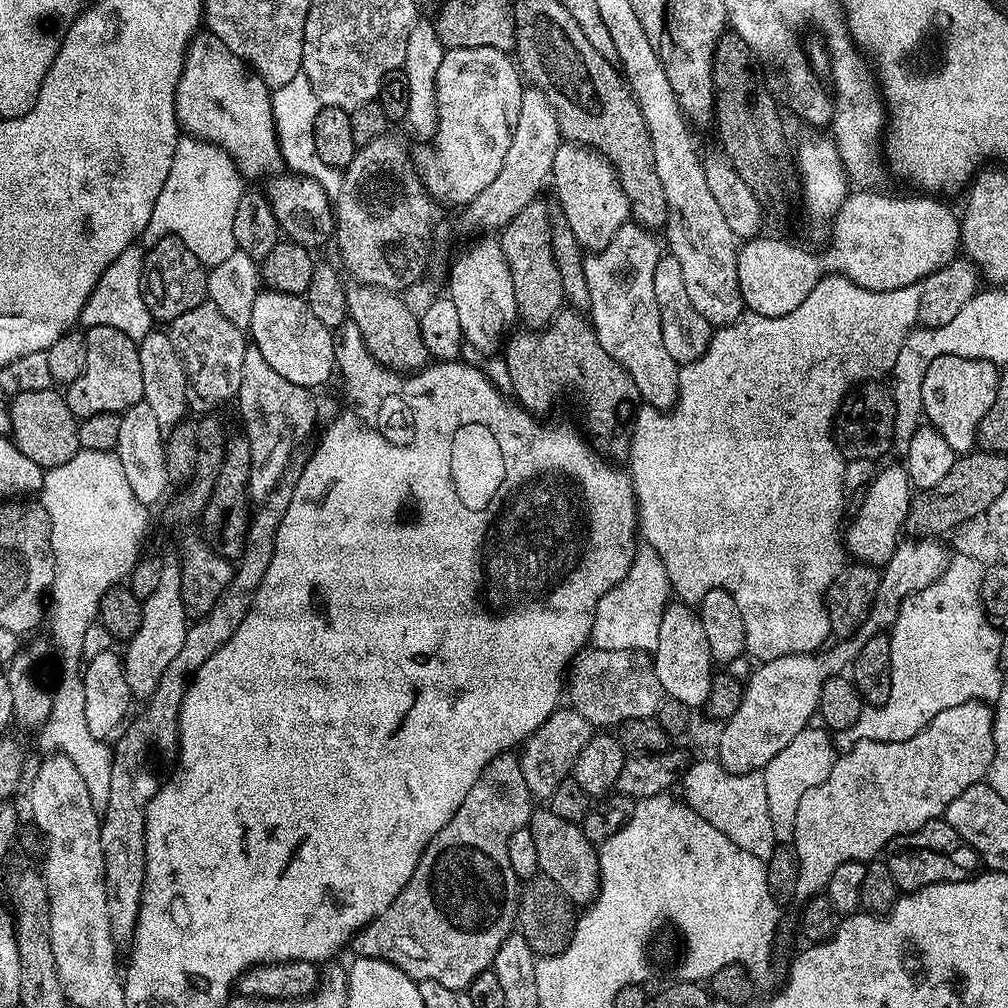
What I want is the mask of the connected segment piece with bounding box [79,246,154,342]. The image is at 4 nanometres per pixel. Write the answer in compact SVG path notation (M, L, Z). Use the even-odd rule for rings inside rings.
M133 246L122 250L122 254L118 254L118 258L110 262L110 266L106 266L102 278L98 278L80 315L79 323L84 324L85 329L94 326L114 326L137 342L146 338L148 332L153 331L154 321L144 301L145 255L143 247L140 249L140 246Z

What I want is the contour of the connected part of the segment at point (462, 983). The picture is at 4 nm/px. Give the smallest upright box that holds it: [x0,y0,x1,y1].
[350,751,534,990]

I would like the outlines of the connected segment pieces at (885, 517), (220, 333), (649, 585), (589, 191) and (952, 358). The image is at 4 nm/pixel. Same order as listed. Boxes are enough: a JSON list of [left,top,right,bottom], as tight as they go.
[[842,464,914,566],[170,302,249,414],[590,547,672,653],[551,141,631,252],[920,354,1000,454]]

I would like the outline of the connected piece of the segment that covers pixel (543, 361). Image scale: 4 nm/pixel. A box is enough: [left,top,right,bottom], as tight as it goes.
[502,310,641,457]

